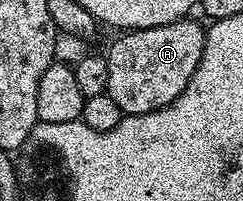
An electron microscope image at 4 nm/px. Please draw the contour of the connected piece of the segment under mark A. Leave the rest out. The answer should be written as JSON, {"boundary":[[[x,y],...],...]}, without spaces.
{"boundary":[[[193,19],[172,21],[159,27],[146,29],[130,29],[122,32],[121,37],[110,49],[107,49],[107,92],[115,103],[119,103],[122,114],[150,113],[156,109],[167,107],[191,83],[199,63],[203,59],[207,29]]]}

